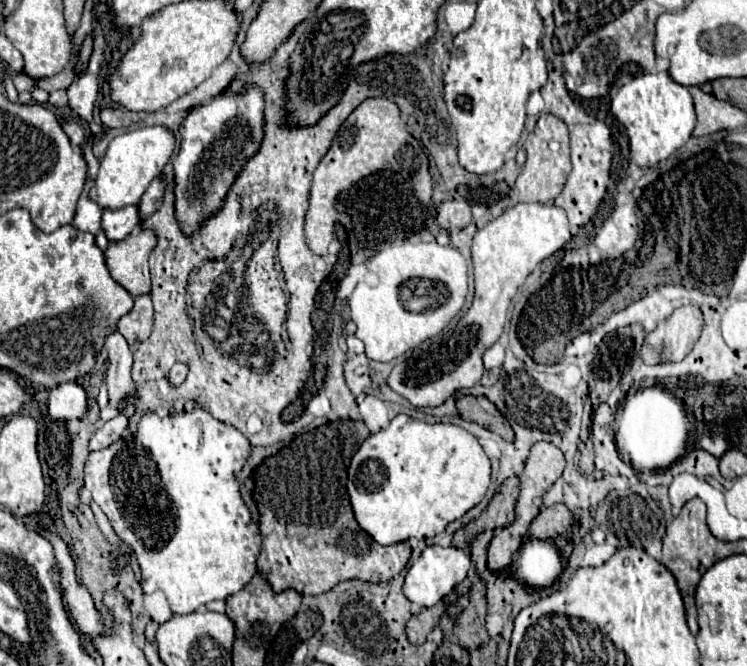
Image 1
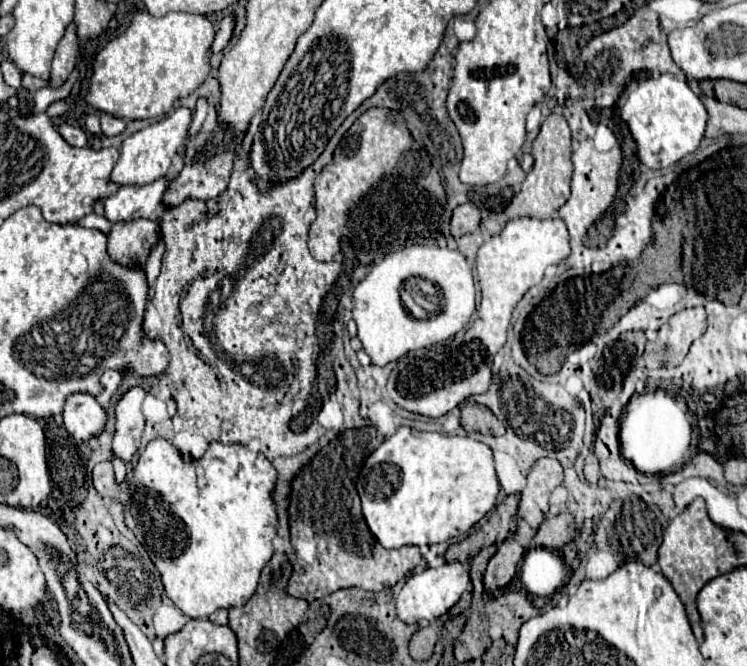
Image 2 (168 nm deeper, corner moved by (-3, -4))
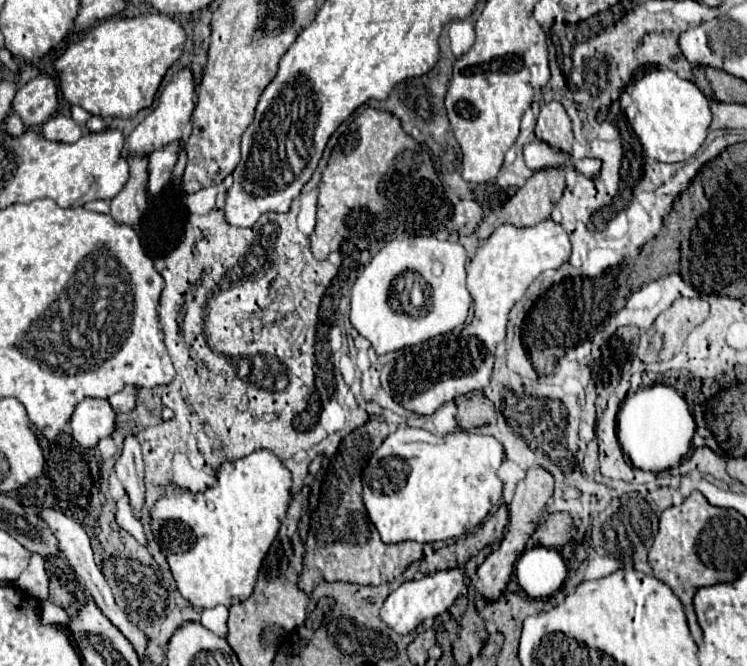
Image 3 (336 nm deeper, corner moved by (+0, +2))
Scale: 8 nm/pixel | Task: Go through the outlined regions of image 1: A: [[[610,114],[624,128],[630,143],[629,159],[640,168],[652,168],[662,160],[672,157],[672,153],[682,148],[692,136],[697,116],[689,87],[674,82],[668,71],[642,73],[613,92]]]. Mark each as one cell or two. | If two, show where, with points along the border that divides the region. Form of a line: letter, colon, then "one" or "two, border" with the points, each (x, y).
A: one

